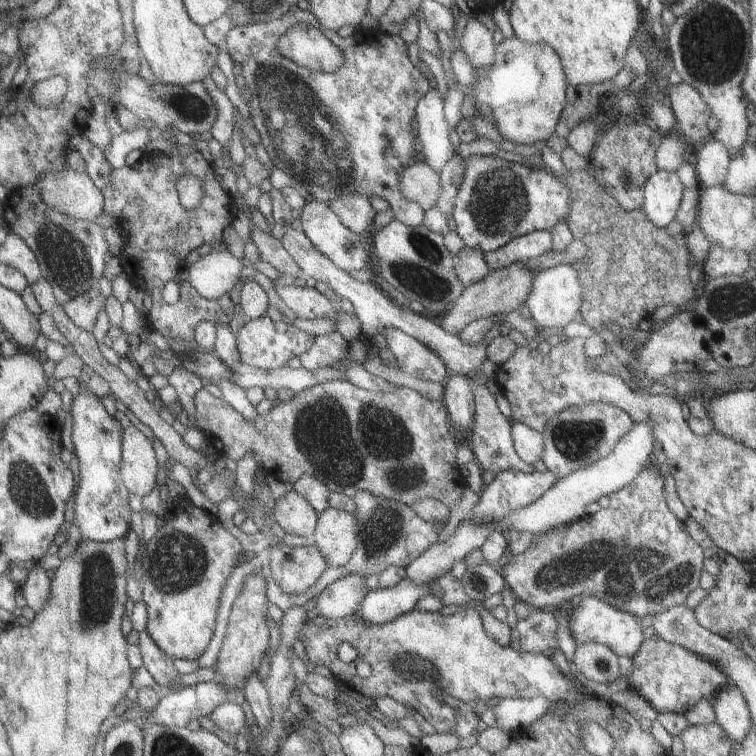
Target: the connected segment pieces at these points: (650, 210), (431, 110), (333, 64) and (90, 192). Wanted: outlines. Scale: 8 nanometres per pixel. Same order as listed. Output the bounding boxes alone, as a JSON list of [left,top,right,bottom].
[[642,170,685,228],[417,87,455,172],[279,24,347,73],[38,165,106,221]]

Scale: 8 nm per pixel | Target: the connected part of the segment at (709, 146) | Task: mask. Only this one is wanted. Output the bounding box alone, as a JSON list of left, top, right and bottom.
[696,139,731,186]

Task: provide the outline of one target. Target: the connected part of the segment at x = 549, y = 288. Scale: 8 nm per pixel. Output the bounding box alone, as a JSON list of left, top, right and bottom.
[523,265,582,328]

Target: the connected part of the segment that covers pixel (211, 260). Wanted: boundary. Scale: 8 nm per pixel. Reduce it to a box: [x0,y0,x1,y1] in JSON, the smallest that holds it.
[187,246,246,299]

